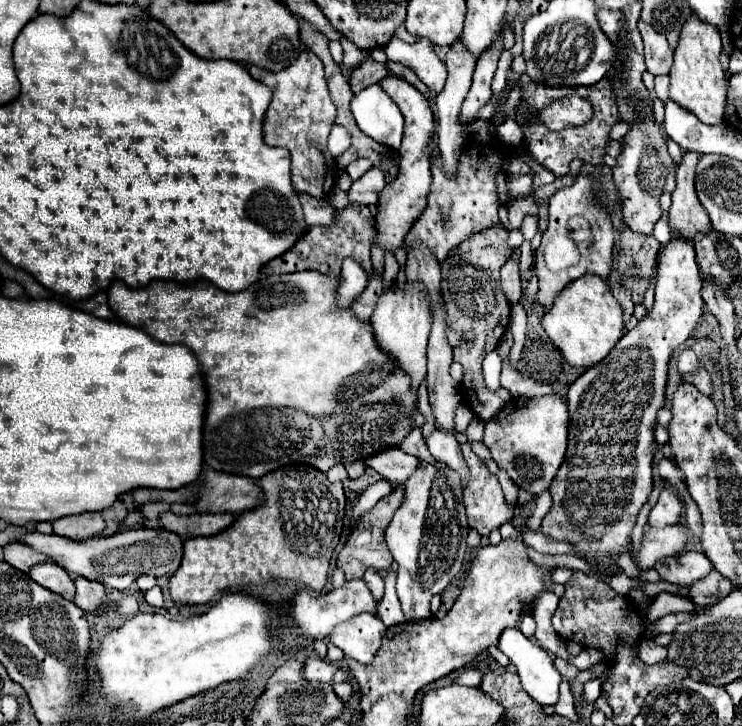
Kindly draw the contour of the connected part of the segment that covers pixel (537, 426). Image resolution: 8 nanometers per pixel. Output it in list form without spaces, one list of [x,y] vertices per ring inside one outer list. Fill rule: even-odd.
[[[557,394],[533,400],[513,398],[493,420],[487,422],[483,444],[489,448],[495,464],[503,468],[519,488],[539,496],[549,488],[551,480],[563,464],[567,450],[567,428],[569,412],[565,398]]]

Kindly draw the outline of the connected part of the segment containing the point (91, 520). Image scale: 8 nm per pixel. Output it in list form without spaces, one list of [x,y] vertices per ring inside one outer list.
[[[85,512],[81,516],[65,516],[53,522],[53,532],[69,540],[95,538],[105,530],[105,522],[99,512]]]

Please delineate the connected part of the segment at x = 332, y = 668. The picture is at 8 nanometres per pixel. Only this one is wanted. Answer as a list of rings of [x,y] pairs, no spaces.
[[[311,658],[305,662],[303,674],[307,680],[315,682],[331,682],[333,674],[341,668],[341,662],[327,662],[323,658]]]

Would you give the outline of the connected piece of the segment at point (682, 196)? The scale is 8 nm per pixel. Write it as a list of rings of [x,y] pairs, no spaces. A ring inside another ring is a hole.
[[[685,152],[683,162],[677,168],[677,188],[673,192],[673,204],[669,208],[669,230],[673,236],[681,236],[693,242],[695,234],[707,234],[711,224],[707,212],[701,208],[695,194],[695,166],[699,156]]]

